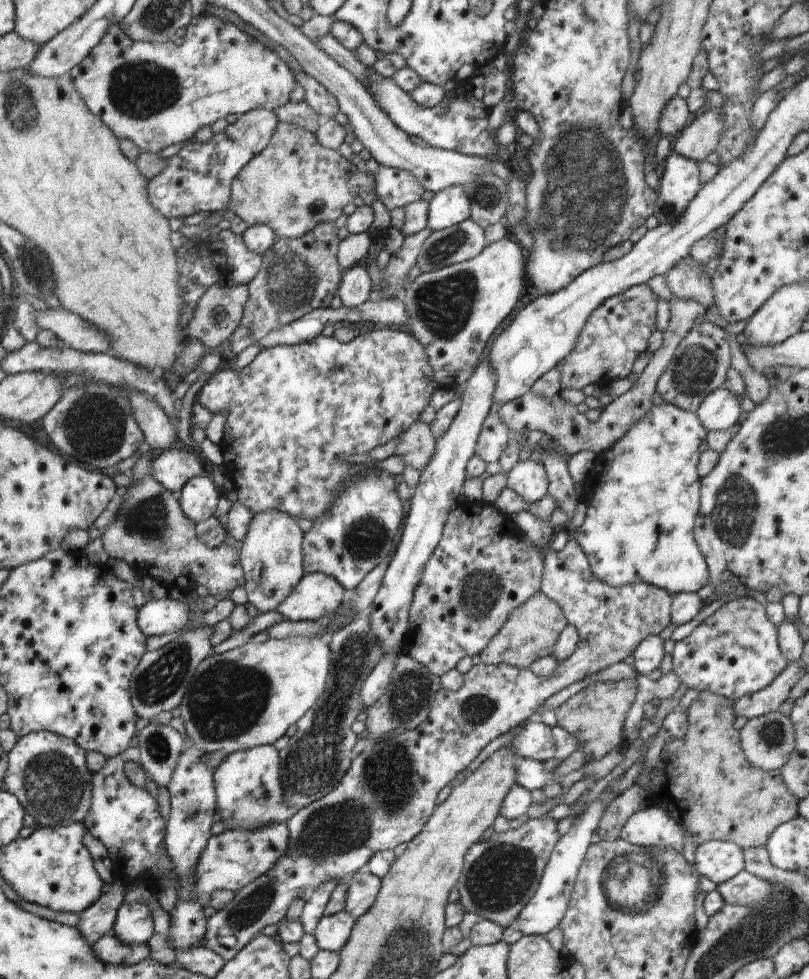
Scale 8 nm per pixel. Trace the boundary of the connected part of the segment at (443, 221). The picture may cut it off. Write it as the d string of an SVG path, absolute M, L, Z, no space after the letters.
M454 185L438 191L429 200L428 227L439 231L445 227L459 225L470 219L471 206L462 185Z

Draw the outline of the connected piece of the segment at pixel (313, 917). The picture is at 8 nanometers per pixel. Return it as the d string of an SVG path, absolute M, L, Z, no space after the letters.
M341 880L323 882L310 892L305 900L299 921L303 932L312 935L318 921L324 916L325 908L330 900L332 891Z

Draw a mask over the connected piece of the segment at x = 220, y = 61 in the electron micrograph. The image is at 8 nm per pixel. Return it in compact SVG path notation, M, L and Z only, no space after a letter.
M206 13L191 18L191 22L186 26L184 42L180 46L175 46L172 42L136 41L126 36L119 24L110 23L100 42L80 64L77 64L71 70L71 73L76 78L75 87L83 95L91 113L103 119L105 124L111 127L117 138L131 140L139 148L140 152L152 154L159 154L164 148L172 144L189 141L199 128L211 126L216 120L226 118L228 114L243 114L252 109L268 109L269 111L279 109L290 100L290 92L297 86L294 72L274 51L264 46L260 40L256 40L256 38L240 30L240 27L237 27L234 23L226 22L221 17Z

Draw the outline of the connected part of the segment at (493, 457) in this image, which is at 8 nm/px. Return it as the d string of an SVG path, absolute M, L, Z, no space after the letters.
M490 413L484 419L475 446L475 454L485 463L499 460L510 440L508 438L508 430L509 428L504 424L499 413Z

